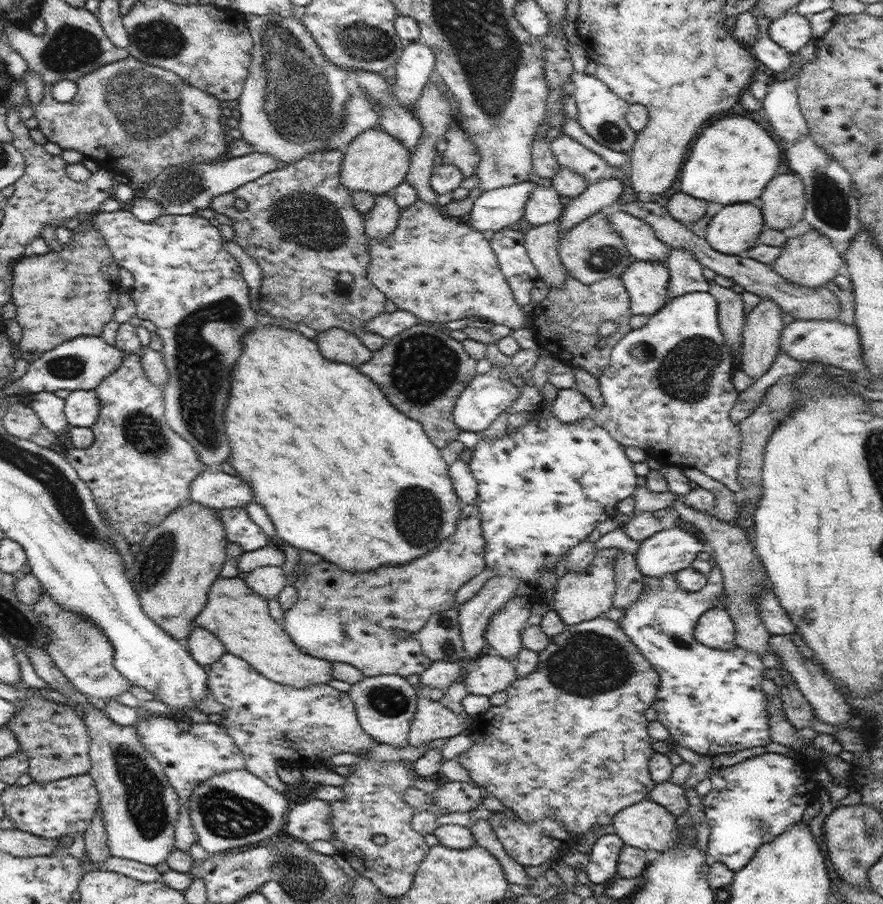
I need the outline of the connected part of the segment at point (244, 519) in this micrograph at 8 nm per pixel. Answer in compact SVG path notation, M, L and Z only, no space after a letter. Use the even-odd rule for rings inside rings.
M245 507L218 510L229 542L235 542L243 552L252 552L270 544L270 538L248 516Z

